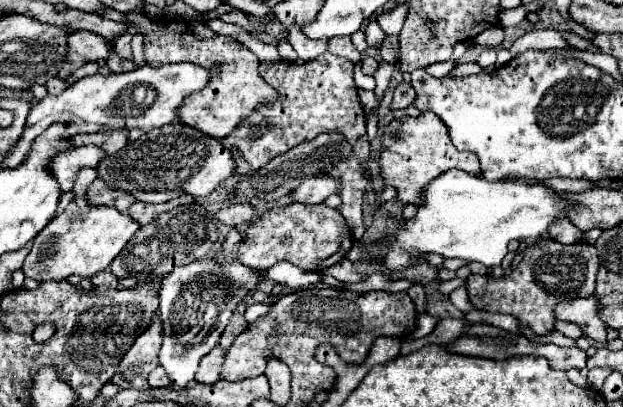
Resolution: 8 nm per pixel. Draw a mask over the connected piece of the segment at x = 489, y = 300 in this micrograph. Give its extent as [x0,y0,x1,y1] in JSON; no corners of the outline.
[466,239,598,335]

